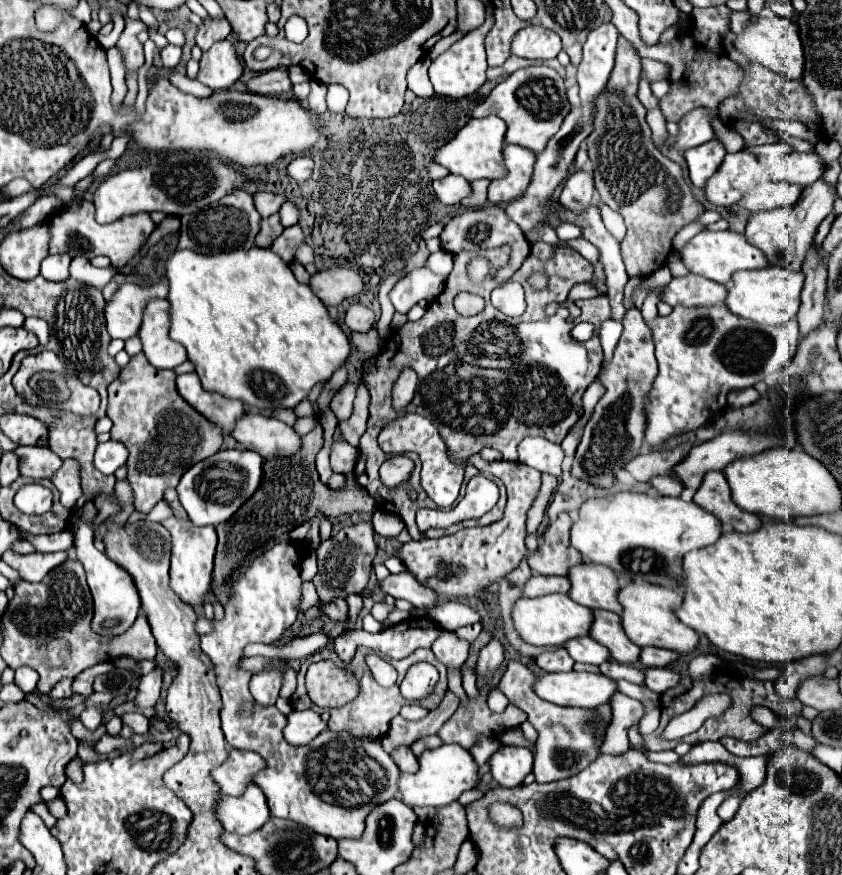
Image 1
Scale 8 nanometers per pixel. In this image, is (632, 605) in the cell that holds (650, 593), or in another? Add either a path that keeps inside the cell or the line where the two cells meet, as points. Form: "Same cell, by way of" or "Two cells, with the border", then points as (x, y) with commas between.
Same cell, by way of (642, 603)

